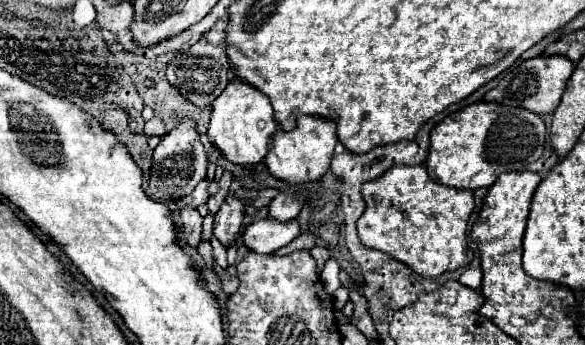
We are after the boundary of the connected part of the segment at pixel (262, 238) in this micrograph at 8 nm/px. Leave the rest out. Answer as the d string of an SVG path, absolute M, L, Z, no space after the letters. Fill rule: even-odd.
M262 218L262 220L254 220L242 234L242 242L260 254L272 254L276 250L280 250L282 246L290 244L296 236L300 234L300 224L298 220L270 220L270 218Z

